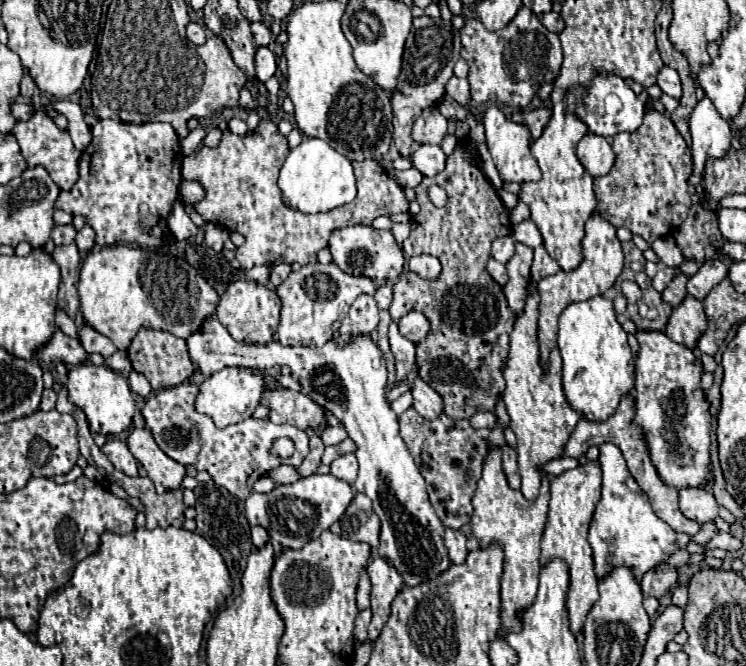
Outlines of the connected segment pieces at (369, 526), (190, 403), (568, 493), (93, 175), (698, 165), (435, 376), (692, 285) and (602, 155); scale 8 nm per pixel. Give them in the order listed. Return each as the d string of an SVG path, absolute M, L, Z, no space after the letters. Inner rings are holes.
M356 493L350 507L342 515L340 525L342 525L342 537L346 537L350 541L368 543L372 549L378 547L380 519L372 511L372 501L366 495Z
M180 383L178 387L162 389L148 395L142 409L146 427L152 431L158 447L168 457L182 465L196 465L198 471L212 473L214 483L226 487L238 499L246 499L252 493L254 481L266 475L270 469L278 465L300 467L300 463L308 455L308 435L292 425L274 425L268 419L250 417L246 421L240 421L238 425L216 429L210 417L196 413L196 395L198 387L194 383ZM280 437L288 437L294 441L294 453L288 459L276 459L276 455L272 455L272 443Z
M590 461L584 467L576 467L566 471L550 481L550 509L548 509L548 523L542 537L542 555L540 565L548 565L552 559L562 559L570 573L570 587L568 587L568 617L574 635L580 635L584 619L590 607L598 599L598 579L594 573L592 549L588 545L588 527L594 515L594 507L600 501L600 481L602 471L598 461Z
M100 119L92 127L92 143L84 149L78 171L80 177L70 191L60 191L56 209L82 215L96 231L96 245L130 243L142 249L166 243L168 215L178 197L182 181L180 139L168 123L122 123Z
M708 97L698 101L690 115L690 135L692 135L692 173L688 185L698 185L702 181L704 165L708 159L720 159L730 147L730 125L720 117L716 107Z
M468 139L456 147L440 175L424 177L416 187L422 211L412 217L412 231L402 249L409 258L432 253L440 259L442 273L436 281L426 281L414 273L400 275L392 287L394 299L390 305L392 319L400 319L414 309L430 321L428 337L416 345L418 377L440 393L444 413L452 419L468 419L478 411L494 411L496 399L504 393L500 367L508 357L508 335L516 321L502 287L486 271L492 241L512 233L510 211L478 163L476 145ZM430 185L440 185L448 193L444 207L434 207L428 199Z
M712 259L700 265L698 273L688 279L688 295L696 299L704 299L708 291L718 285L728 275L728 265L724 265L720 259Z
M586 133L580 139L580 143L576 147L576 155L592 177L606 175L612 169L614 159L616 159L610 143L604 137L598 137L594 133Z

